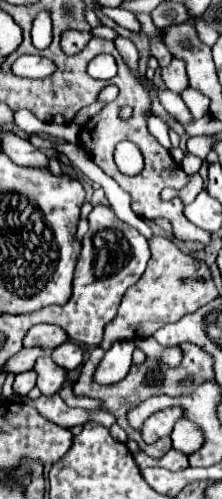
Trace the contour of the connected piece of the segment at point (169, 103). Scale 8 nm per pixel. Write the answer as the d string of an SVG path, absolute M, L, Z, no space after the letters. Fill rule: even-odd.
M148 82L148 86L152 86L152 88L156 90L162 106L166 108L166 112L168 112L174 120L178 120L180 124L186 124L186 122L192 120L192 114L190 114L190 110L186 108L186 104L184 104L184 100L182 100L180 94L174 94L174 92L170 92L170 90L158 90L158 88L154 86L154 82Z

